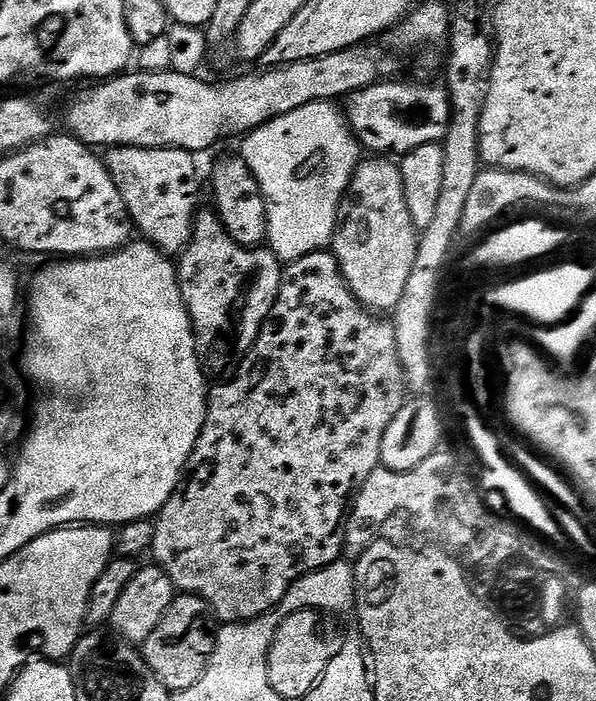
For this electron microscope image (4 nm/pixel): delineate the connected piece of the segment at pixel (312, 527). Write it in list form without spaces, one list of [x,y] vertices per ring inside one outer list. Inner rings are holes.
[[[331,251],[306,254],[284,268],[278,298],[236,375],[217,383],[209,391],[206,422],[202,426],[196,449],[188,459],[184,478],[164,509],[155,517],[156,529],[150,556],[156,559],[153,561],[171,578],[177,590],[190,596],[201,596],[210,605],[213,617],[221,625],[244,624],[248,620],[265,616],[280,605],[298,578],[335,564],[344,556],[346,513],[350,501],[360,491],[366,478],[370,478],[370,474],[381,467],[382,438],[386,438],[386,429],[390,422],[394,422],[394,418],[398,418],[406,403],[406,381],[402,358],[398,358],[396,330],[389,321],[387,324],[384,320],[387,319],[373,314],[352,293]]]

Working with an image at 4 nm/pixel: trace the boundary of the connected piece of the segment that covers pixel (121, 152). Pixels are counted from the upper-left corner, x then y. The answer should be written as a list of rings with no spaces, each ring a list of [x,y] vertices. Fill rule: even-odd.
[[[110,148],[106,152],[108,173],[118,186],[118,194],[122,194],[122,202],[126,202],[126,210],[132,216],[133,225],[138,229],[145,241],[153,244],[165,254],[179,254],[190,242],[192,227],[196,225],[196,195],[200,192],[200,180],[196,177],[197,157],[181,148]]]

